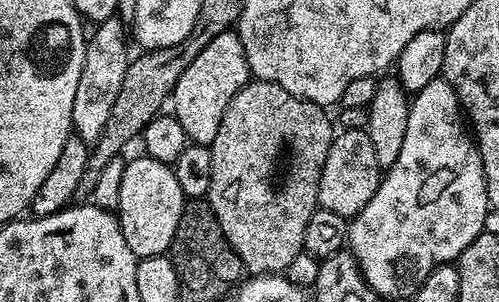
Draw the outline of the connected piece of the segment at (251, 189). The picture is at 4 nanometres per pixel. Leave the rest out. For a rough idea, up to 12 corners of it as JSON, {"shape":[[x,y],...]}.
{"shape":[[244,84],[207,199],[246,273],[305,247],[335,135],[320,104]]}

